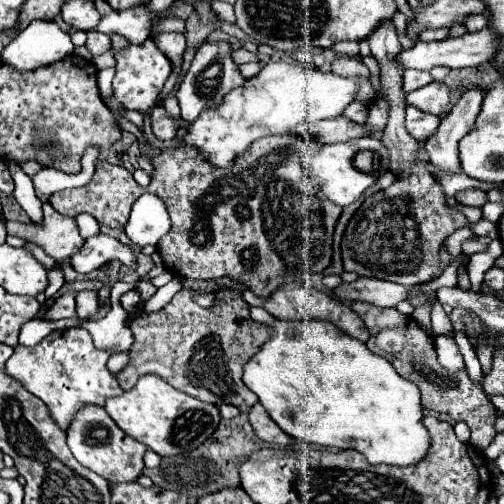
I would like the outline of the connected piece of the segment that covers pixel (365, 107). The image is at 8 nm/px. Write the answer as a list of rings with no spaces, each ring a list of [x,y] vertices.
[[[354,101],[346,107],[344,111],[344,117],[348,117],[350,121],[354,123],[364,123],[368,119],[368,111],[370,111],[370,105],[368,103],[360,103],[360,101]]]

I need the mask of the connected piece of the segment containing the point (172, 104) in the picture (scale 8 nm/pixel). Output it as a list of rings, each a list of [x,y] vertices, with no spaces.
[[[171,96],[167,98],[164,102],[163,105],[165,109],[169,112],[169,114],[172,114],[172,117],[174,117],[178,122],[179,125],[183,128],[188,128],[188,123],[181,118],[180,116],[180,107],[178,106],[178,100],[177,98],[174,98],[176,96]]]

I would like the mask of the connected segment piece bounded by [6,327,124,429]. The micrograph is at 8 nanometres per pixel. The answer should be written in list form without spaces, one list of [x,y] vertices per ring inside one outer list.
[[[64,327],[60,331],[52,331],[36,347],[16,345],[12,357],[6,361],[6,373],[40,397],[48,405],[56,423],[62,429],[68,429],[72,415],[82,405],[104,405],[108,397],[116,397],[124,391],[116,377],[106,369],[108,357],[108,351],[98,351],[92,345],[92,335],[88,331],[82,327]]]

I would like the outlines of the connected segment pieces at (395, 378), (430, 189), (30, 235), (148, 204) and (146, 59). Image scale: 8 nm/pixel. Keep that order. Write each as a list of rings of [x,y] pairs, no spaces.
[[[250,306],[252,319],[274,328],[272,337],[244,363],[244,385],[258,395],[274,423],[288,435],[298,437],[306,443],[316,443],[322,447],[356,449],[372,465],[412,465],[420,461],[430,447],[428,431],[422,425],[422,405],[420,391],[414,383],[400,377],[394,365],[372,355],[366,343],[340,333],[330,321],[281,321],[261,307]]]
[[[384,21],[380,29],[372,31],[372,37],[368,37],[368,45],[372,49],[374,59],[380,65],[380,81],[382,81],[382,95],[390,101],[390,117],[382,131],[382,143],[390,151],[390,171],[396,175],[394,183],[384,189],[382,193],[374,193],[364,199],[360,209],[352,215],[344,235],[342,235],[342,263],[344,271],[354,271],[362,277],[374,277],[384,279],[400,285],[416,285],[432,281],[440,273],[440,249],[442,243],[460,227],[470,227],[477,237],[489,236],[491,239],[499,238],[497,224],[481,218],[476,223],[469,223],[466,216],[454,207],[446,203],[446,195],[442,191],[442,185],[434,179],[434,175],[426,169],[426,163],[420,159],[420,143],[410,137],[410,133],[404,127],[404,109],[406,99],[402,93],[402,69],[394,63],[396,55],[402,51],[402,45],[398,41],[398,33],[394,27],[394,21]]]
[[[44,203],[44,215],[46,217],[42,223],[26,225],[20,221],[10,221],[8,233],[18,235],[28,243],[40,245],[54,261],[62,261],[76,253],[84,239],[80,237],[74,219],[56,213],[50,203]]]
[[[142,195],[130,211],[124,227],[126,235],[136,245],[156,245],[170,229],[170,217],[164,203],[156,195]]]
[[[148,37],[148,41],[140,45],[130,45],[130,49],[120,51],[116,57],[116,75],[114,75],[114,97],[126,107],[136,111],[148,111],[156,105],[158,95],[172,71],[172,61],[158,49],[156,41]]]

